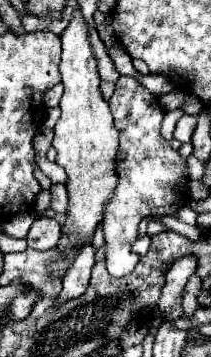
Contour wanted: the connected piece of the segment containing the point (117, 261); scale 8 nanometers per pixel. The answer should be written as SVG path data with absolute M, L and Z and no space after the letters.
M121 75L115 83L115 93L109 99L109 107L113 113L113 123L115 129L119 131L119 151L115 157L115 165L117 165L117 185L113 189L113 195L109 197L107 205L105 205L105 217L103 217L103 227L105 227L105 243L107 243L107 253L105 253L105 261L107 261L107 271L111 277L123 277L127 273L131 273L131 269L135 269L139 257L131 251L131 243L137 239L137 225L141 223L141 219L149 217L149 215L165 215L165 213L177 213L177 209L181 207L182 200L187 197L188 177L187 167L185 167L185 159L179 155L179 151L175 151L171 147L169 141L165 141L159 133L161 129L161 121L163 121L163 109L157 107L159 101L133 77Z

